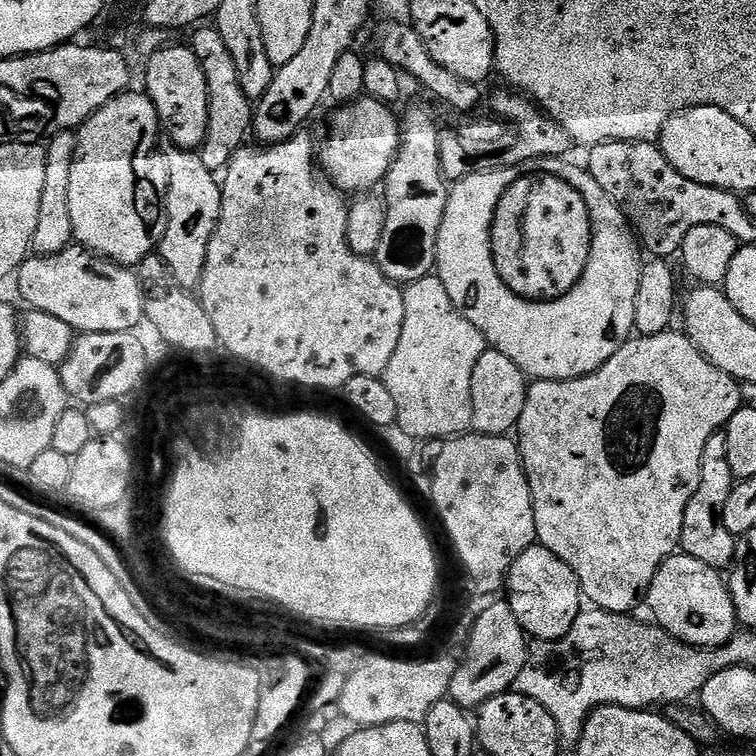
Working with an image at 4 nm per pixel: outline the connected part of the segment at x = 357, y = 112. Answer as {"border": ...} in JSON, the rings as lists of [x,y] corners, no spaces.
{"border":[[[361,98],[335,109],[328,137],[318,148],[318,164],[330,183],[345,194],[368,194],[387,176],[400,149],[401,121],[382,100]]]}

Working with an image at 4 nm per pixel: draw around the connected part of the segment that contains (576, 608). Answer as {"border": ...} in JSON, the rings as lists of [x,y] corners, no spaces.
{"border":[[[538,542],[518,554],[514,566],[510,566],[506,577],[507,592],[506,602],[510,610],[514,610],[514,618],[518,618],[522,630],[533,641],[561,640],[582,611],[582,593],[574,570],[570,570],[558,554],[550,554],[550,550]]]}

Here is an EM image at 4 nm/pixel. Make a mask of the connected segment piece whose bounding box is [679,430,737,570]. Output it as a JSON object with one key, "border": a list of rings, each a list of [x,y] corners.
{"border":[[[721,430],[708,439],[706,450],[702,450],[698,490],[694,498],[690,498],[690,506],[686,506],[686,518],[682,518],[682,538],[679,546],[683,555],[698,558],[698,562],[706,562],[706,566],[717,570],[731,569],[736,557],[737,537],[732,536],[722,522],[722,510],[726,510],[726,501],[730,499],[733,483],[730,458],[726,458],[726,434]]]}

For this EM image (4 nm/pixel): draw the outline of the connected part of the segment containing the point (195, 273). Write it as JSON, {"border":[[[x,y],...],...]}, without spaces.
{"border":[[[172,150],[167,153],[168,162],[168,221],[160,240],[158,254],[170,266],[174,278],[182,287],[192,290],[202,278],[206,266],[206,250],[210,238],[218,226],[220,217],[221,181],[217,173],[206,170],[202,158],[192,150]]]}

